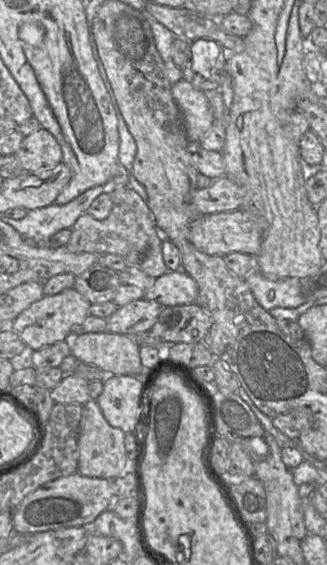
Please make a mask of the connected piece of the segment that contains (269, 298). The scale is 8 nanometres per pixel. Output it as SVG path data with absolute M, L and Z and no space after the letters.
M258 270L251 272L245 281L261 307L270 311L273 308L297 308L306 302L301 293L301 279L296 277L270 280Z

